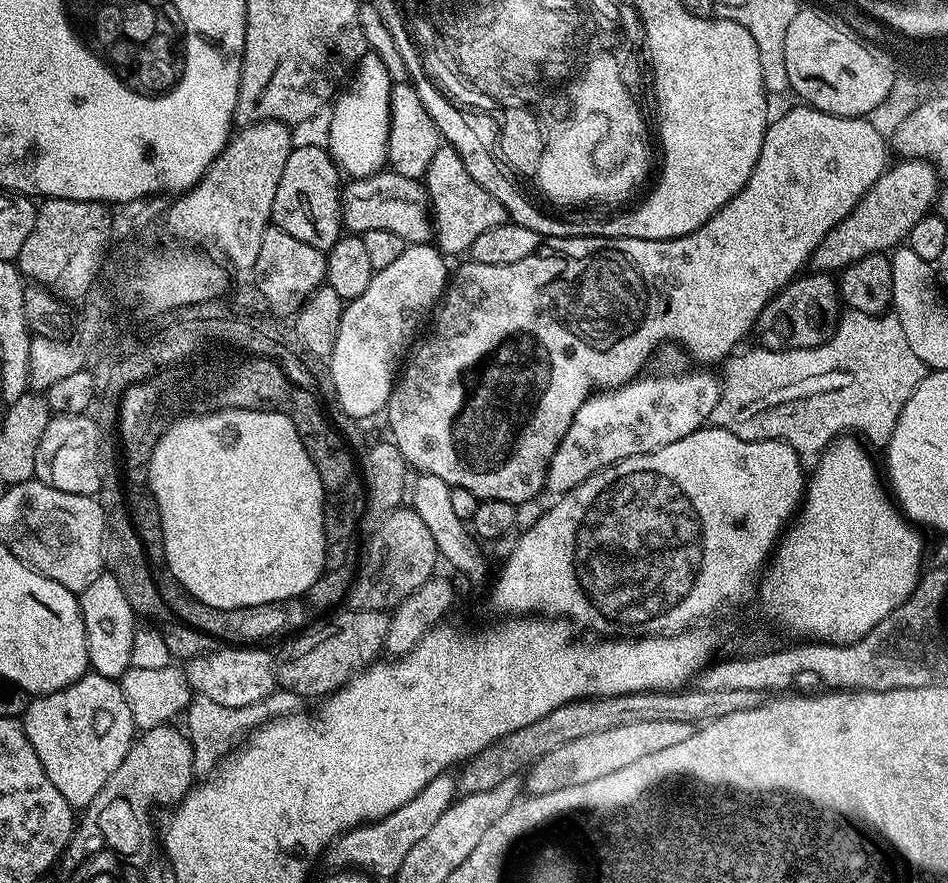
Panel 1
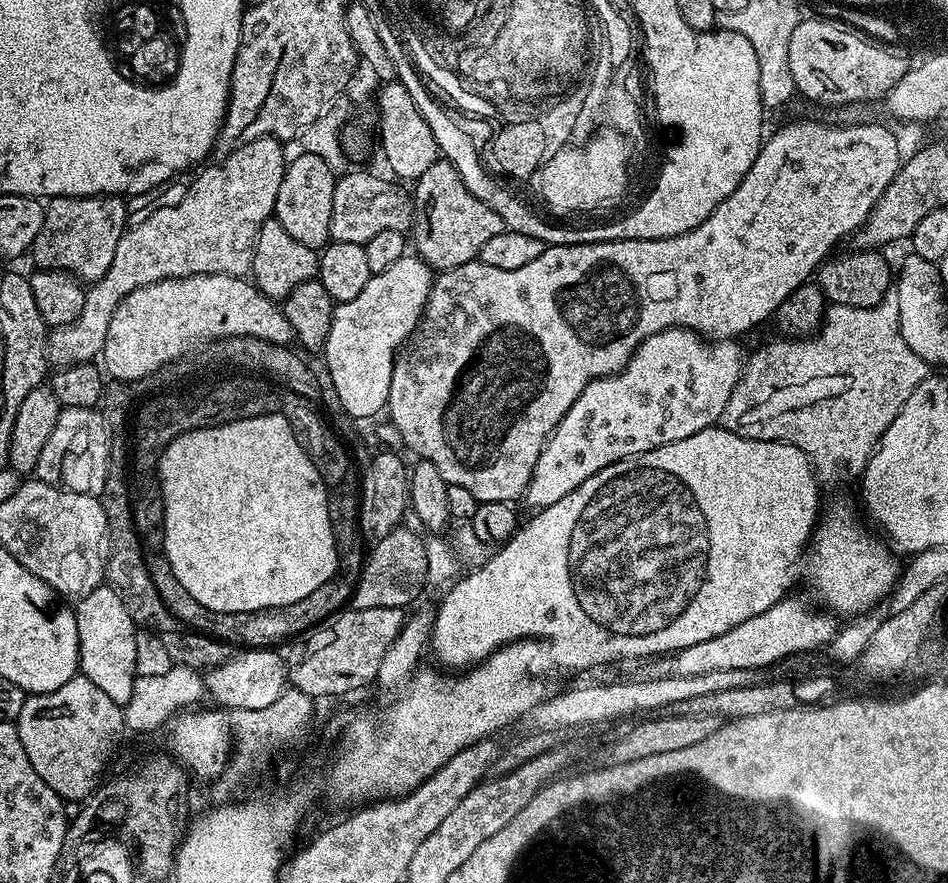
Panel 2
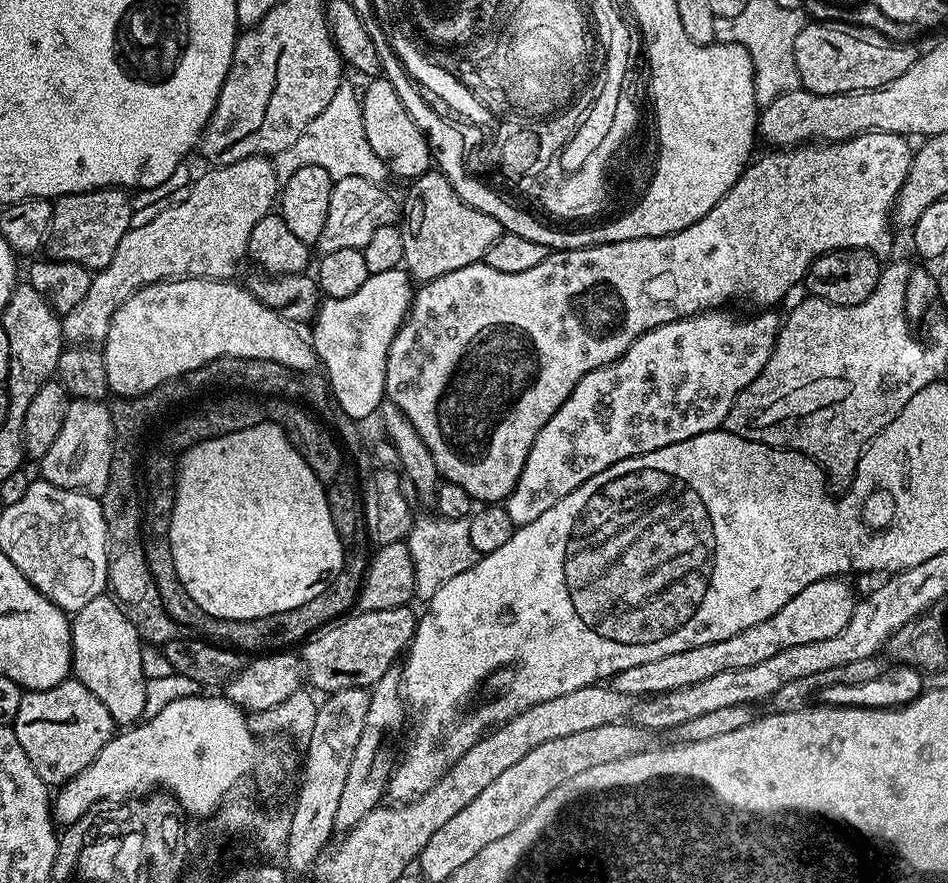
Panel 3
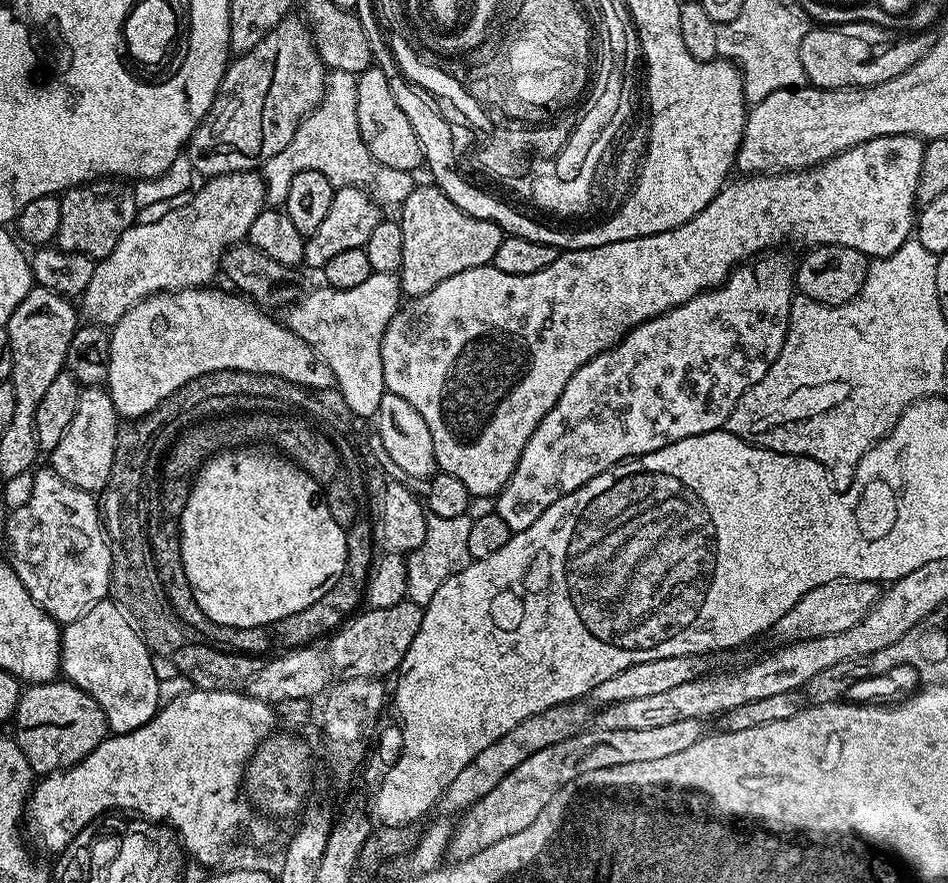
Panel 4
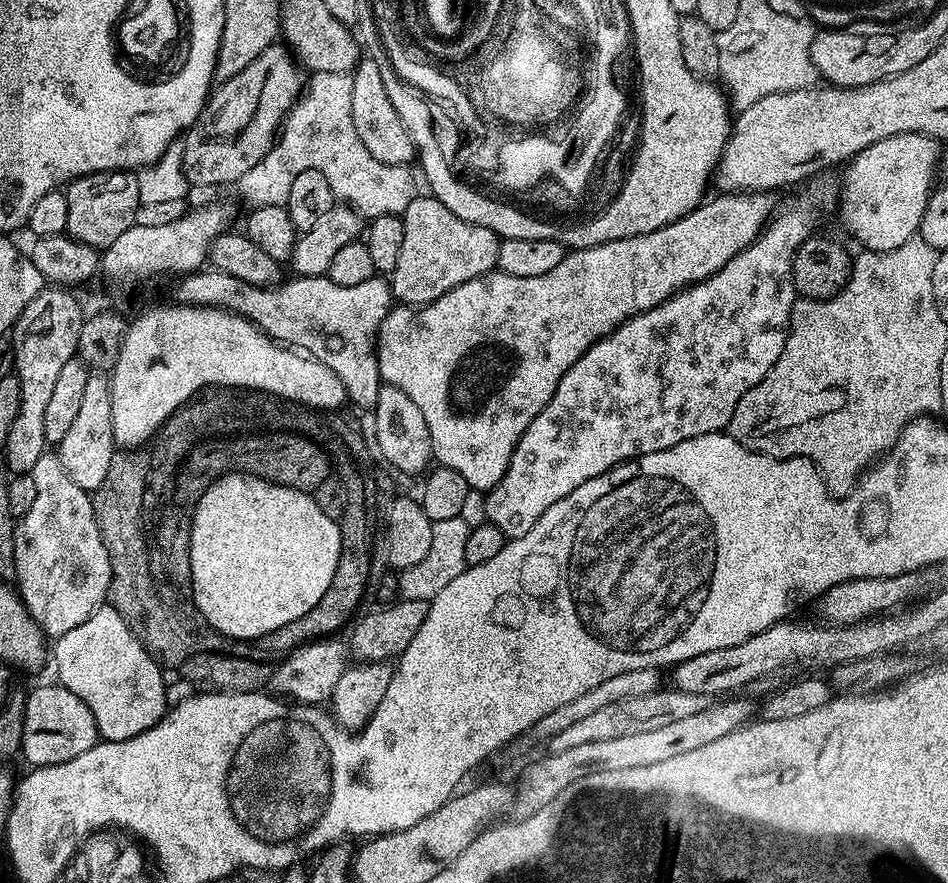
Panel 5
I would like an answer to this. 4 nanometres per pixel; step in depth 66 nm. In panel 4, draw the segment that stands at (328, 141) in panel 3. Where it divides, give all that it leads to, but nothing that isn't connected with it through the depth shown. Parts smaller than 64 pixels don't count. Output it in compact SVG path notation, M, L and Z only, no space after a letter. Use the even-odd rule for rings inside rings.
M329 71L324 81L324 97L320 99L318 107L300 123L286 150L278 150L278 154L263 161L264 195L269 205L282 206L286 202L290 194L290 182L294 182L302 170L318 170L318 174L326 174L333 189L362 188L381 206L399 206L412 192L413 173L382 166L382 162L378 162L374 154L366 150L366 142L362 142L362 134L358 134L356 78L355 72Z

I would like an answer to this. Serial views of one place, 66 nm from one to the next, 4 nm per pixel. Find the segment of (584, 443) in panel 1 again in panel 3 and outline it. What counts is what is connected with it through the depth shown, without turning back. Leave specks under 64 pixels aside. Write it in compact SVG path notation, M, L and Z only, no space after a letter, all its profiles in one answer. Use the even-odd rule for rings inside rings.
M728 310L697 312L694 316L666 322L662 326L643 332L617 360L598 370L590 370L590 374L582 377L578 386L574 386L570 398L566 398L566 402L562 402L562 406L554 414L554 418L550 418L550 422L546 422L546 426L542 426L538 438L534 438L534 446L530 446L530 454L526 454L526 466L522 466L522 474L518 474L518 482L514 486L514 490L508 495L507 500L503 501L506 514L510 514L510 522L514 522L517 526L534 522L534 518L546 514L546 510L550 510L550 506L562 502L562 498L566 498L566 494L578 490L578 486L582 486L582 482L594 478L594 474L602 474L602 470L606 470L626 458L650 454L654 450L662 450L662 446L674 446L674 442L686 442L686 438L694 438L698 434L717 431L730 414L730 406L734 406L738 394L742 390L746 390L746 386L750 386L750 382L754 382L754 378L758 378L758 374L762 374L770 354L776 348L776 336L780 333L782 323L782 316L779 316L776 310L760 310L757 311L760 312L757 316L735 316L732 312L724 311Z

